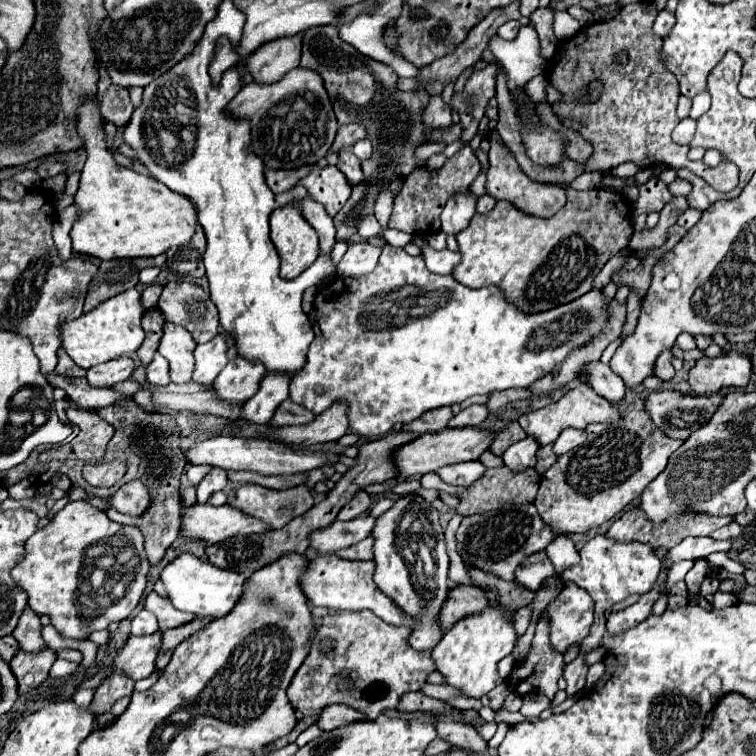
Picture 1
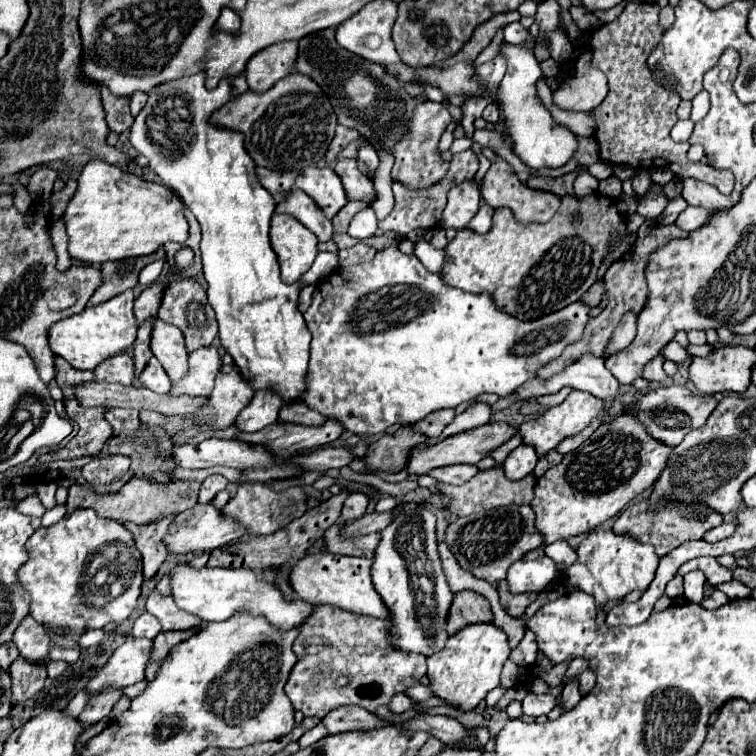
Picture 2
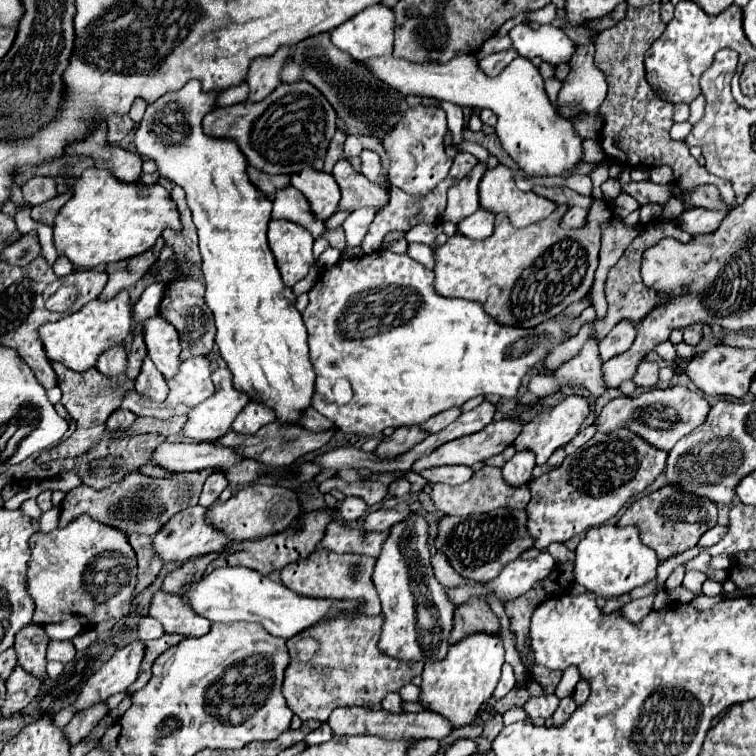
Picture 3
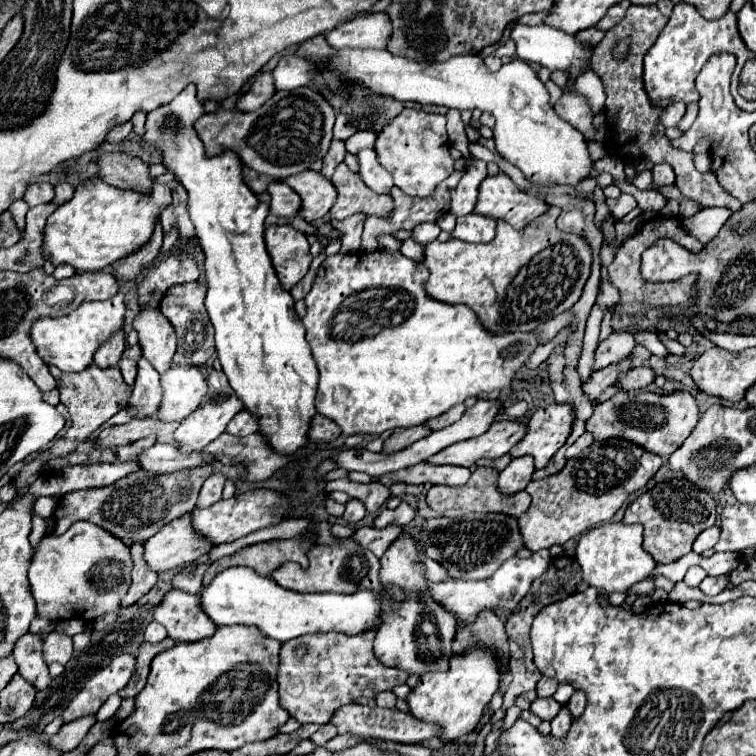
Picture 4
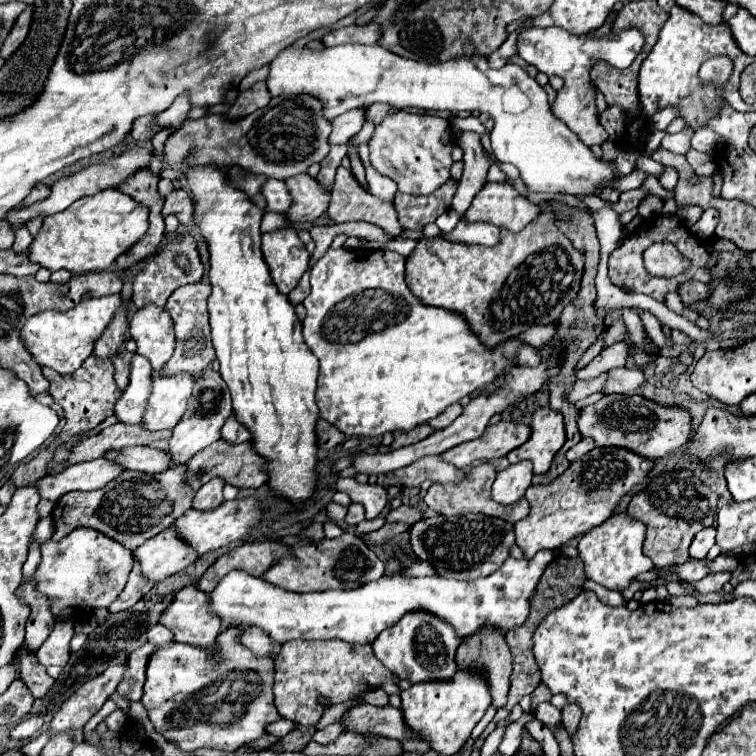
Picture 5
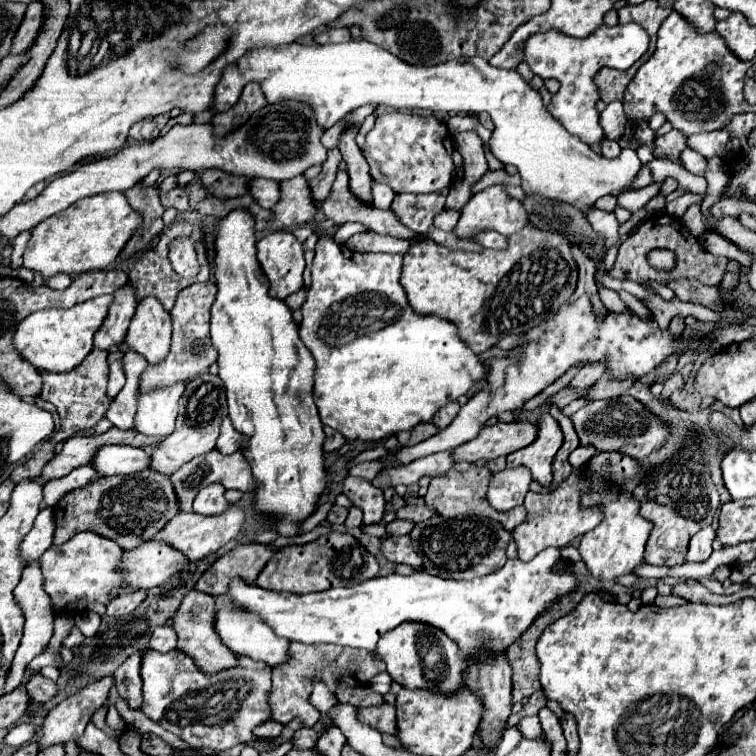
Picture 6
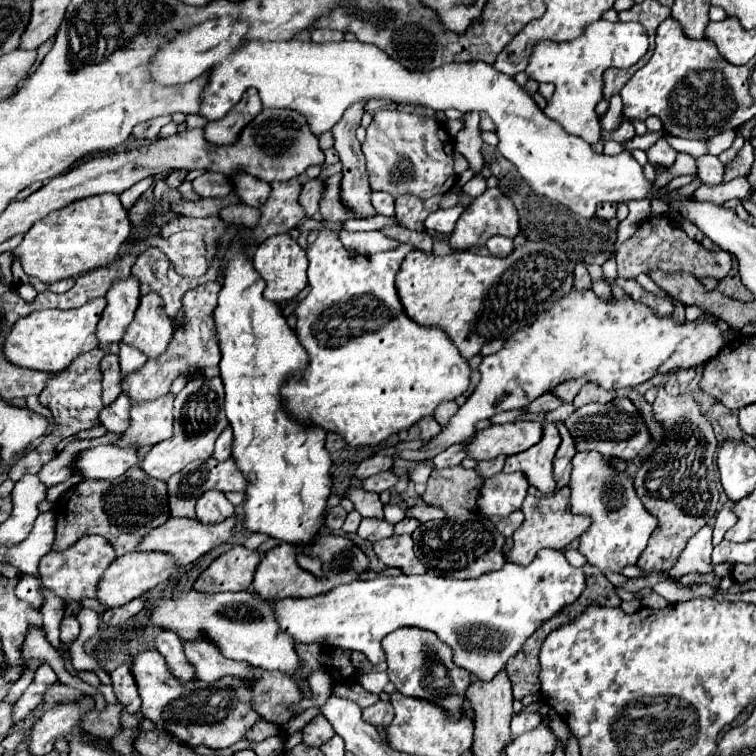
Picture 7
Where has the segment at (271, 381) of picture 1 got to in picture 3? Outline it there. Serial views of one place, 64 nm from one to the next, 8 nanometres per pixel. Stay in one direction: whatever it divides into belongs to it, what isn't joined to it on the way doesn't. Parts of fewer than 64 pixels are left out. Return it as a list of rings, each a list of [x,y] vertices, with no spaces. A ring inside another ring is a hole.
[[[252,400],[234,420],[232,430],[240,432],[240,434],[254,434],[258,432],[262,426],[274,422],[276,416],[272,412],[272,408],[268,408],[266,404],[260,404],[260,400]]]

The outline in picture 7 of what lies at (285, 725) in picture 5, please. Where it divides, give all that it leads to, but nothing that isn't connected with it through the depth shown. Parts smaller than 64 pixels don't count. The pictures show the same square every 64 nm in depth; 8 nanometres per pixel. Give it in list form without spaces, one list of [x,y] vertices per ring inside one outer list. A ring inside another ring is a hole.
[[[260,720],[260,724],[256,724],[254,728],[250,728],[248,732],[250,732],[250,734],[246,734],[248,740],[260,742],[260,740],[264,740],[264,738],[268,738],[268,736],[278,736],[278,734],[280,734],[280,728],[278,728],[276,724],[272,724],[272,722]]]

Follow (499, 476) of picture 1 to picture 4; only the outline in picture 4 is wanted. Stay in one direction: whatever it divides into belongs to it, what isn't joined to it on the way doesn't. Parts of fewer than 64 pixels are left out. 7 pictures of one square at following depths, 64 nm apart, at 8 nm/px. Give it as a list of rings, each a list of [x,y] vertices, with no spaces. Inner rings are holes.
[[[478,466],[464,486],[436,486],[434,484],[426,494],[426,502],[438,516],[450,516],[450,518],[464,516],[464,514],[470,514],[470,512],[506,512],[506,514],[516,516],[516,518],[522,516],[530,506],[528,492],[522,490],[516,496],[504,496],[498,490],[498,484],[496,484],[498,474],[500,472],[496,468]]]

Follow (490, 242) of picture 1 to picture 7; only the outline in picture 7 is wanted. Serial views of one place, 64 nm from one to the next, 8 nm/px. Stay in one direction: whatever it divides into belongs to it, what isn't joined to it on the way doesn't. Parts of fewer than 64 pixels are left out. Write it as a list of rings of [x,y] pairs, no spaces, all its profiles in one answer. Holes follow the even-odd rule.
[[[526,236],[514,238],[514,250],[506,256],[478,256],[472,252],[450,252],[446,256],[426,254],[420,250],[412,250],[406,254],[398,274],[396,288],[400,292],[402,306],[406,314],[418,324],[434,324],[446,330],[450,340],[460,348],[462,356],[476,356],[484,344],[496,338],[508,338],[520,328],[528,328],[540,312],[546,312],[556,304],[560,296],[566,296],[574,288],[574,274],[566,252],[552,242],[534,242]]]

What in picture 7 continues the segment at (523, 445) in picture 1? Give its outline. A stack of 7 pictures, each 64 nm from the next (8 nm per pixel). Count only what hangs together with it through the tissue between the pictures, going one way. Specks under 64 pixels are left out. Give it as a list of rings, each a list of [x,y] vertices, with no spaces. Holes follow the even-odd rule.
[[[500,472],[486,478],[478,498],[478,510],[484,516],[508,516],[522,506],[526,492],[528,480],[524,480],[522,472]]]

